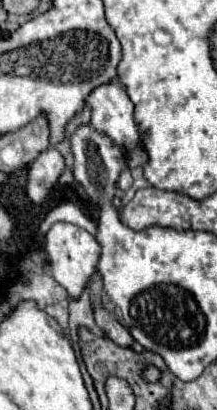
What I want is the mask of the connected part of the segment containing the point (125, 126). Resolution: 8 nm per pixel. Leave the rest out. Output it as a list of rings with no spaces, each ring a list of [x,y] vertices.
[[[119,80],[95,88],[87,104],[91,108],[91,126],[107,134],[115,146],[125,152],[131,152],[139,146],[139,132],[133,122],[133,104],[127,98]]]

